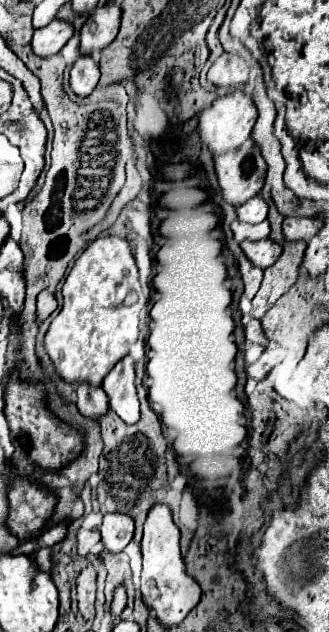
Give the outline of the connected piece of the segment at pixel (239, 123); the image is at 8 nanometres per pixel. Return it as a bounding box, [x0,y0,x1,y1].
[198,90,258,156]

